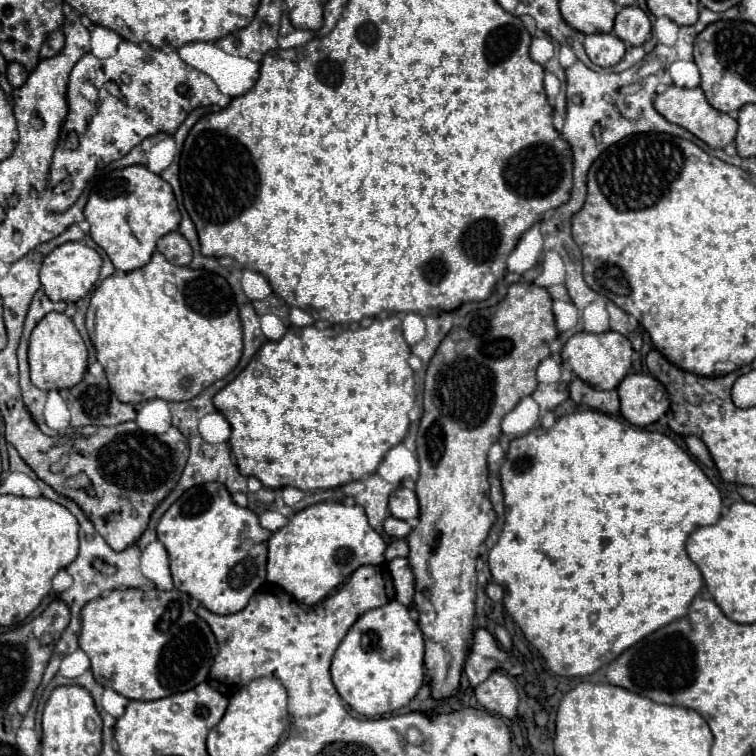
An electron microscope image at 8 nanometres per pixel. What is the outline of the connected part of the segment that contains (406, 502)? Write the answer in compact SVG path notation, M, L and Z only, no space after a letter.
M398 487L396 491L392 491L388 499L388 507L390 507L390 515L396 519L418 517L418 499L412 489Z

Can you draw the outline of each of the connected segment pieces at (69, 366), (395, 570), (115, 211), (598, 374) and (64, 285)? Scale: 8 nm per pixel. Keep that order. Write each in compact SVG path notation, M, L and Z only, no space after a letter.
M48 313L34 327L30 335L30 347L28 347L28 363L30 363L30 381L44 391L72 389L72 385L76 385L80 377L84 377L88 351L78 329L64 313Z
M398 557L398 559L392 559L388 563L388 569L390 569L390 575L394 579L394 587L396 587L396 601L402 603L404 607L414 607L414 577L412 577L412 571L408 567L408 559L406 557Z
M130 165L110 171L92 191L84 207L84 217L90 223L90 237L106 251L112 265L120 271L134 271L144 267L156 241L178 229L180 211L172 187L144 165Z
M606 331L606 333L576 333L572 335L564 349L562 349L562 361L568 365L584 383L592 385L594 389L616 389L618 383L626 377L632 361L632 345L628 337L616 331Z
M64 243L48 253L40 267L40 283L50 301L78 301L96 283L102 269L102 257L86 243Z

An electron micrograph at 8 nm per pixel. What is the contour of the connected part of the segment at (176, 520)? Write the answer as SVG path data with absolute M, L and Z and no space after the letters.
M206 483L188 489L160 519L158 541L170 555L170 571L174 587L198 599L208 611L216 615L232 615L246 607L248 599L266 581L266 553L270 531L264 529L254 511L238 507L230 493L220 483Z

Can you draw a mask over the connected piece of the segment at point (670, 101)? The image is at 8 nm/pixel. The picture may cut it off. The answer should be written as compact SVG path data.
M670 85L664 93L660 93L654 99L654 109L662 117L666 117L670 123L688 129L692 135L696 135L700 141L704 141L712 149L722 149L730 141L734 141L734 135L736 135L736 129L738 129L738 123L736 123L734 117L730 117L728 113L720 113L720 111L716 111L708 105L708 101L704 97L704 91L700 87L684 89L684 87Z

